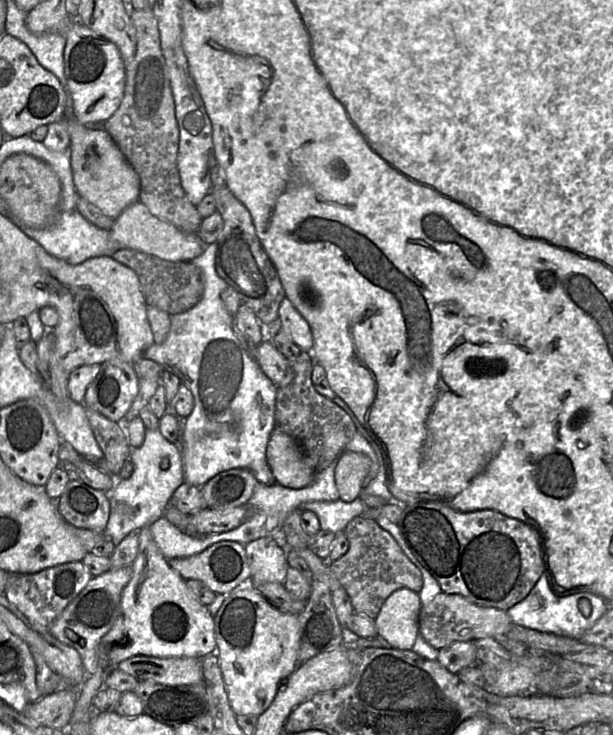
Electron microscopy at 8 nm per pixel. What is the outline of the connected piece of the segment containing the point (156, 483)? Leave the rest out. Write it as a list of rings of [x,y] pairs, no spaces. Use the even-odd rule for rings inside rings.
[[[159,429],[146,430],[143,444],[137,448],[131,448],[130,460],[134,470],[132,475],[125,480],[117,479],[117,485],[114,485],[106,492],[110,503],[110,515],[104,530],[104,534],[115,546],[131,532],[139,531],[143,527],[149,526],[163,516],[166,507],[170,504],[170,498],[174,491],[184,483],[183,463],[181,450],[178,444],[169,442]],[[163,458],[169,460],[169,467],[162,470],[160,462]]]

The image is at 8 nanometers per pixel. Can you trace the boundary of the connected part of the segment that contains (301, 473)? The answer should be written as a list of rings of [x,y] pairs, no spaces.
[[[277,426],[269,439],[266,459],[276,483],[287,488],[308,486],[318,472],[314,460],[304,453],[299,443]]]

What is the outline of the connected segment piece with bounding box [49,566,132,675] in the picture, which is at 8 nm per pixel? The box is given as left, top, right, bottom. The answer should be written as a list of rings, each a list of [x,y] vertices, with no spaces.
[[[131,566],[110,569],[92,577],[49,627],[52,636],[79,653],[86,675],[93,675],[97,669],[98,646],[121,613],[122,592],[131,577]]]

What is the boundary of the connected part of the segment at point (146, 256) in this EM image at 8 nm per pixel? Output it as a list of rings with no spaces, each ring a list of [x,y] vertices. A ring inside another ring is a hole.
[[[120,249],[111,256],[131,268],[138,276],[148,306],[154,306],[169,315],[180,314],[193,308],[204,293],[203,272],[192,261],[168,261],[155,255],[132,249]]]

